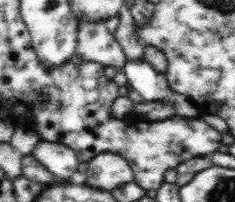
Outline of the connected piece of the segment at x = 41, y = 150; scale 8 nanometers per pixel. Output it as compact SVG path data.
M40 139L32 154L53 177L70 178L79 169L79 154L71 146L59 142Z

